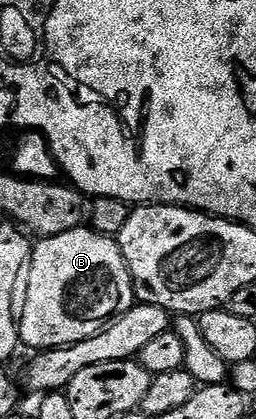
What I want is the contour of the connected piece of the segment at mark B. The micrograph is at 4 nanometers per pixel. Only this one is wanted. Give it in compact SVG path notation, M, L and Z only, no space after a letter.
M89 226L73 228L64 234L43 236L33 245L24 272L26 293L20 296L20 311L17 313L18 338L23 345L33 350L63 348L84 338L92 338L102 331L116 316L123 316L134 307L136 297L130 281L130 271L122 257L117 239L94 231Z

